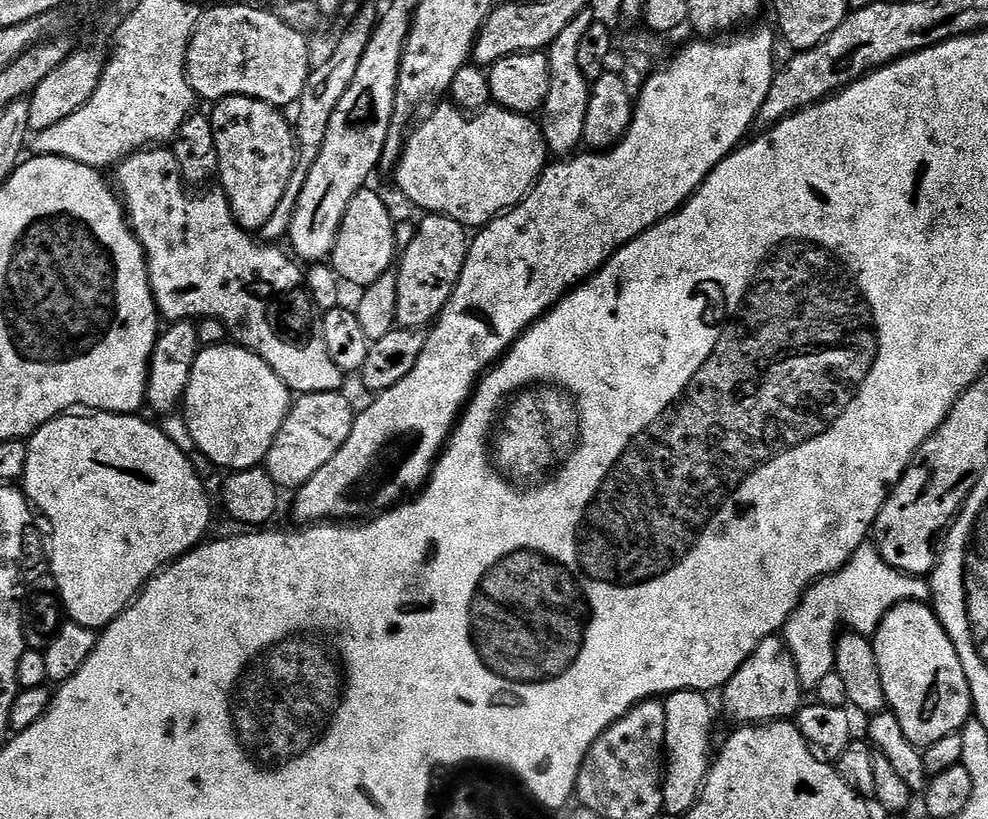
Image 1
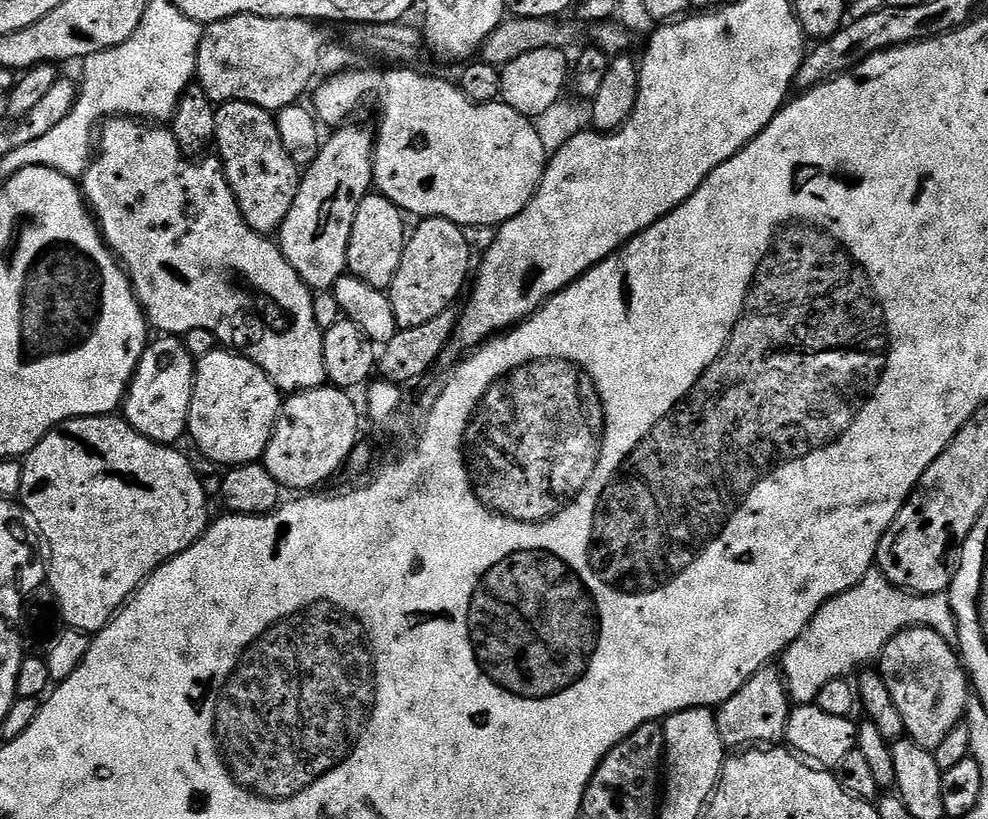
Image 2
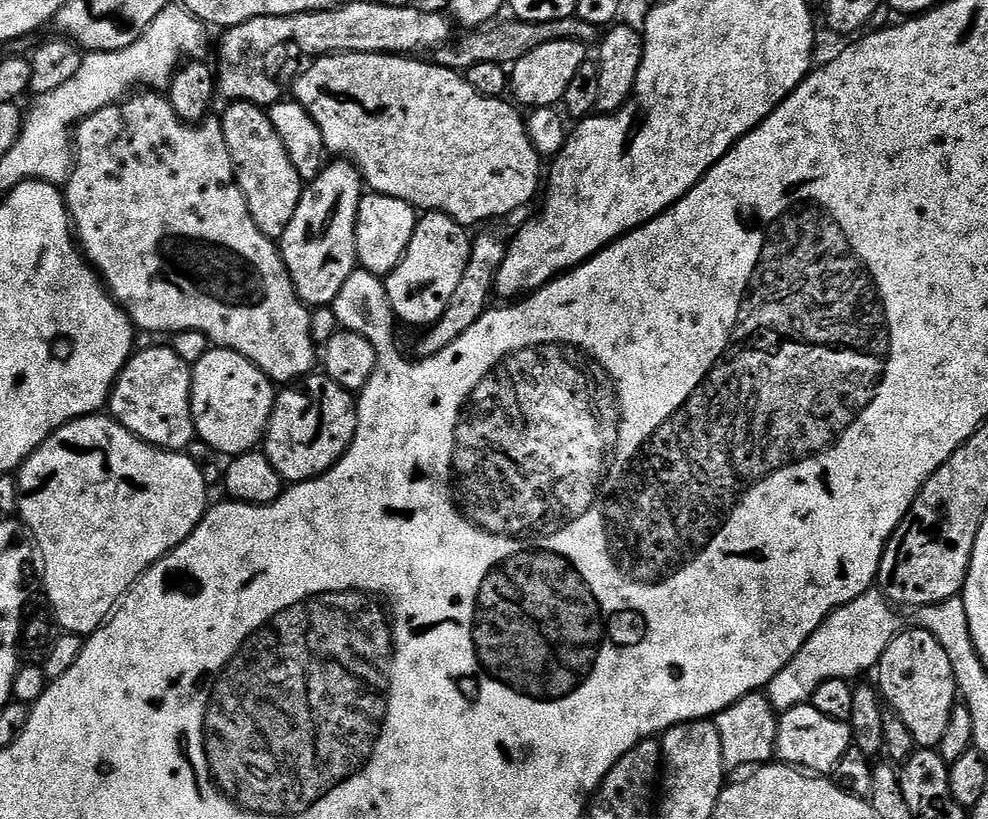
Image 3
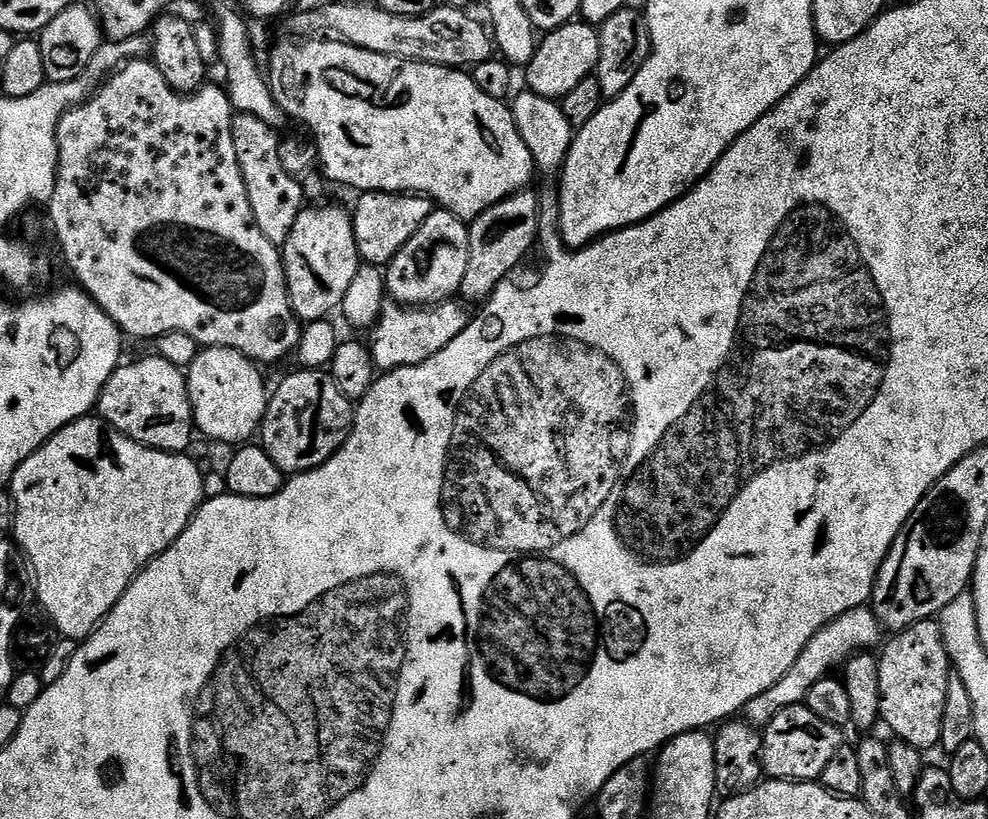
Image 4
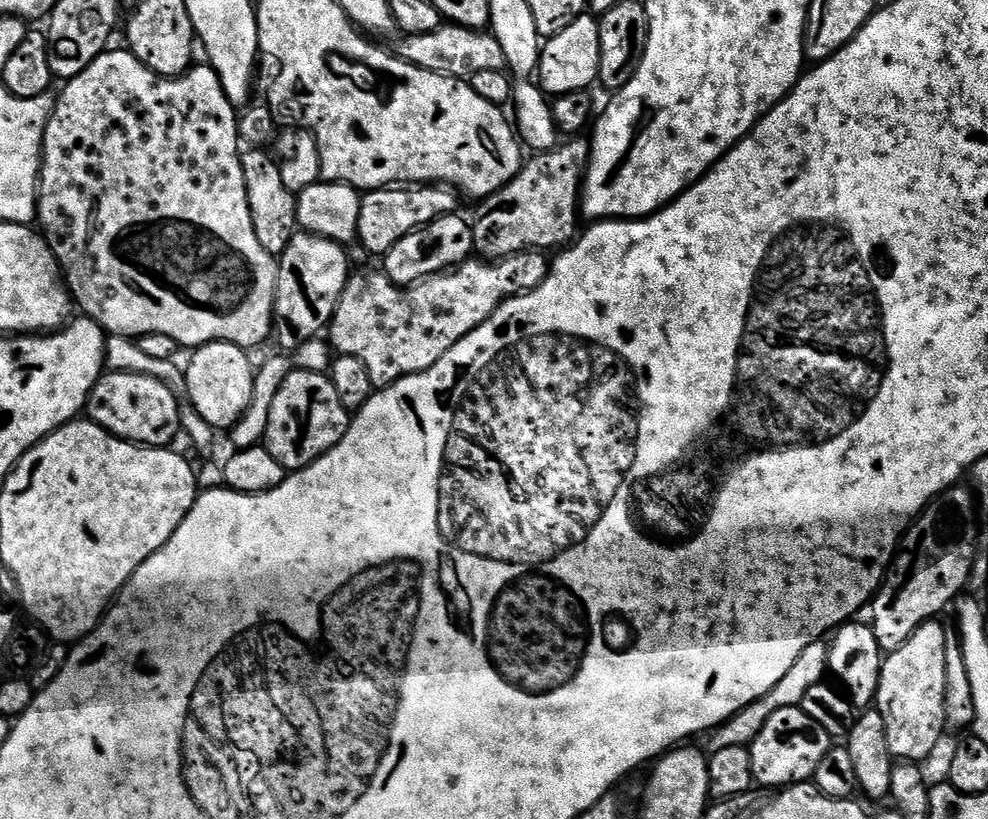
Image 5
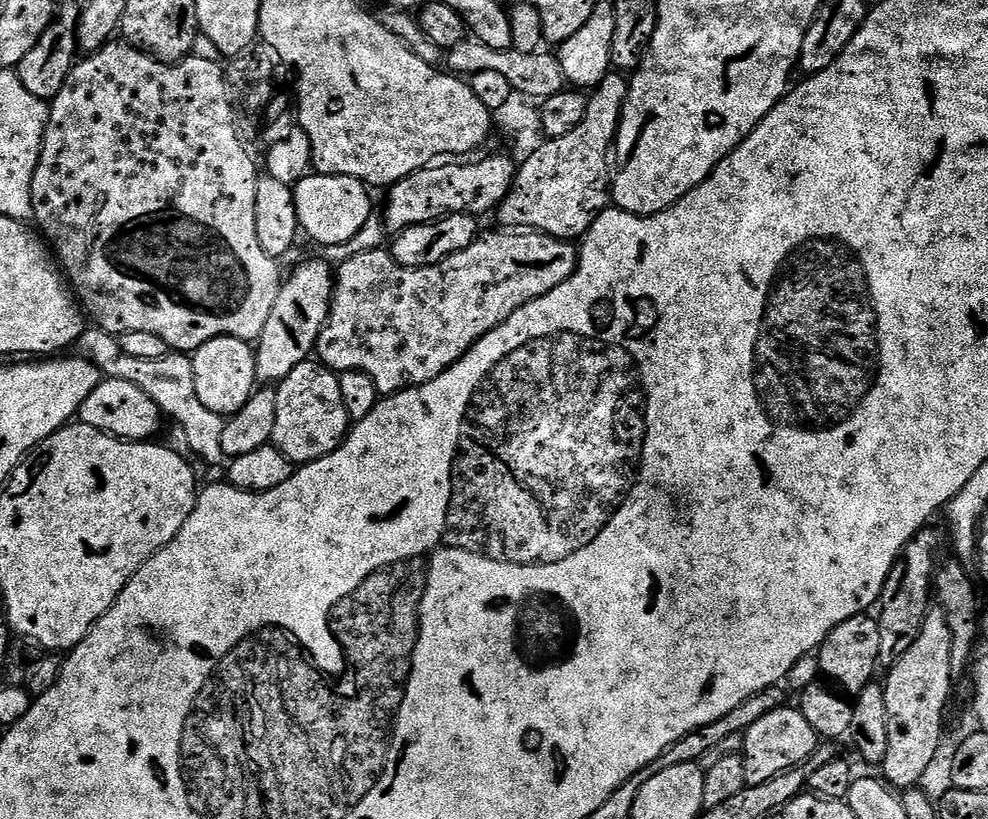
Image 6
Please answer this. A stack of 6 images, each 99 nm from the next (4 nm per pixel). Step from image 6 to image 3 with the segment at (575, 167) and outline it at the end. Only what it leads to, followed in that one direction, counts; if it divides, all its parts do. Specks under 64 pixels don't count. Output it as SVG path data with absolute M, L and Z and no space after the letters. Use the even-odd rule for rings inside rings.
M484 232L480 237L477 235L473 239L470 262L466 262L466 274L462 274L462 282L458 282L458 290L454 290L450 306L446 306L442 318L431 325L425 331L428 333L416 344L415 355L419 359L425 360L434 354L442 354L442 350L446 350L450 342L458 342L458 338L462 338L462 334L466 334L466 330L470 330L470 326L474 326L474 322L478 322L478 318L482 318L482 314L488 311L490 307L488 299L493 299L496 275L502 266L505 251L505 241L503 239L500 241L492 232Z

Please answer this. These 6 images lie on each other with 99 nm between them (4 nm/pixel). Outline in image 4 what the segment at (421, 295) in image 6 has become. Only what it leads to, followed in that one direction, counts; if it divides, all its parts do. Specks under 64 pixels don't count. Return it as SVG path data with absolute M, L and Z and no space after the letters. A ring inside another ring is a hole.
M455 299L445 300L431 306L405 306L395 302L385 303L380 317L370 329L370 347L372 361L381 373L393 372L395 368L418 366L434 354L446 350L462 330L466 330L470 312L463 303L456 304Z

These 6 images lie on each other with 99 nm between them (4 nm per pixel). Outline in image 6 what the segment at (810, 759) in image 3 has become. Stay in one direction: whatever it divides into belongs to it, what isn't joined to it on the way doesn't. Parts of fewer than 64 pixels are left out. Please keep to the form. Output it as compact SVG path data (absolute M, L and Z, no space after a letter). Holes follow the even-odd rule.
M785 706L758 718L747 732L743 733L742 759L744 783L761 784L789 769L803 765L818 747L814 726L806 722L799 707Z

